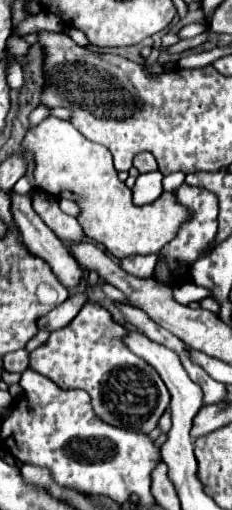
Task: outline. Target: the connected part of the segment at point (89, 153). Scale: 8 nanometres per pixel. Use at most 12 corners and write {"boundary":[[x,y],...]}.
{"boundary":[[47,116],[21,146],[35,186],[73,198],[83,232],[123,256],[159,252],[189,212],[135,206],[111,152]]}

